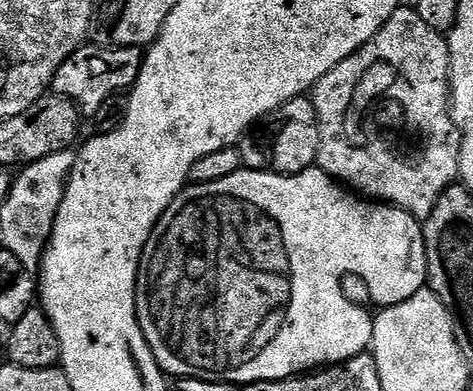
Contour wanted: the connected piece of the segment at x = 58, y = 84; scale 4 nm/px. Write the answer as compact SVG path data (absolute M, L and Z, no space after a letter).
M100 44L80 46L67 60L63 60L59 72L55 72L51 87L52 93L70 98L82 115L96 116L106 100L132 90L133 85L137 83L142 61L142 51L135 46L116 48Z

